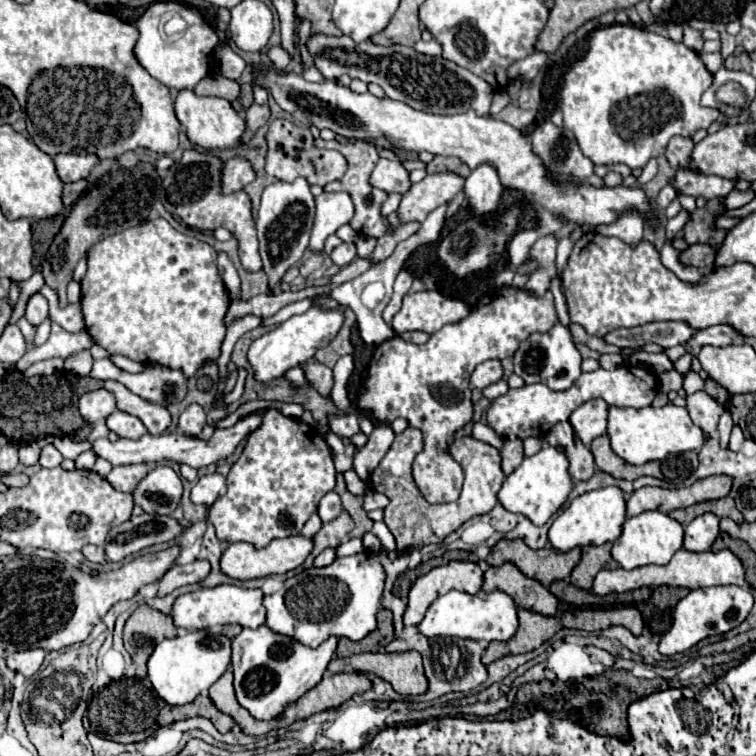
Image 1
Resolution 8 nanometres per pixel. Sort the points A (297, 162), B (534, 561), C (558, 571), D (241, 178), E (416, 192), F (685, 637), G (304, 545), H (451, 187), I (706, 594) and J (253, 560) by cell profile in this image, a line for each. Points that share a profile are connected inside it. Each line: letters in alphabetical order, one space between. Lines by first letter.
A
B C
D
E H
F I
G J

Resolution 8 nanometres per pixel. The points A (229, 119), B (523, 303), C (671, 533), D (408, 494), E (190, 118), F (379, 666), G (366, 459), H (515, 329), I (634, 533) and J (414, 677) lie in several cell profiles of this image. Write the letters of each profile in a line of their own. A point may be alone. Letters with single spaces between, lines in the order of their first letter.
A E
B H
C I
D
F J
G

